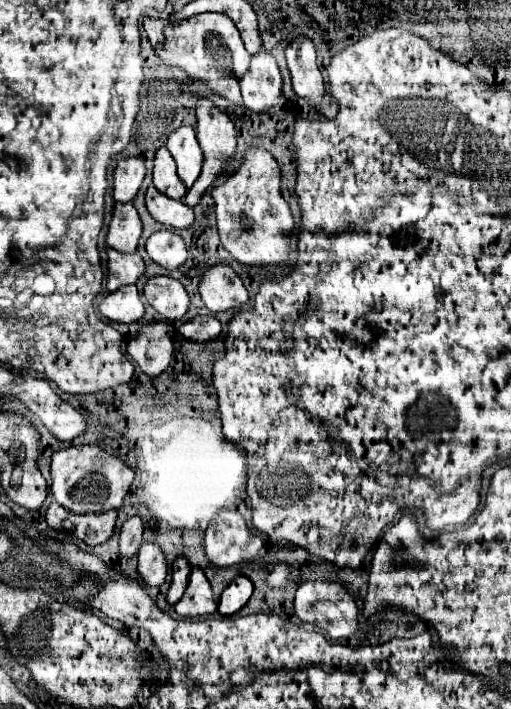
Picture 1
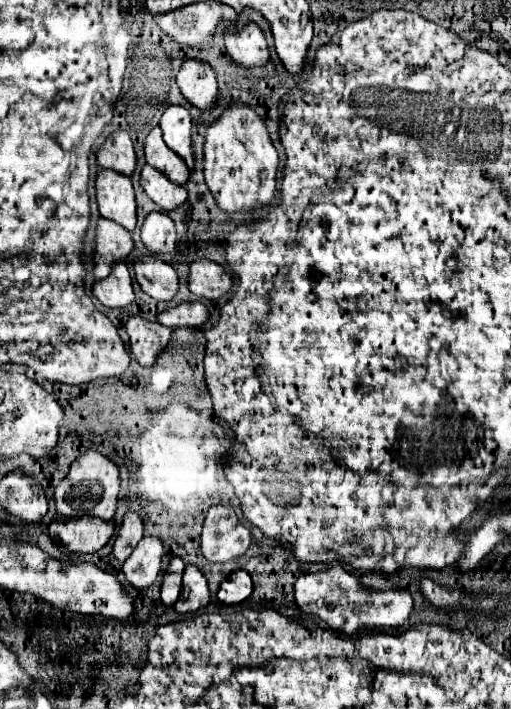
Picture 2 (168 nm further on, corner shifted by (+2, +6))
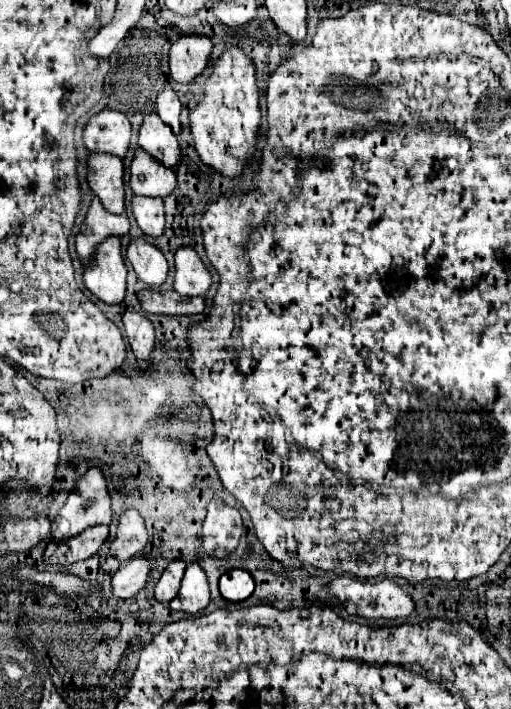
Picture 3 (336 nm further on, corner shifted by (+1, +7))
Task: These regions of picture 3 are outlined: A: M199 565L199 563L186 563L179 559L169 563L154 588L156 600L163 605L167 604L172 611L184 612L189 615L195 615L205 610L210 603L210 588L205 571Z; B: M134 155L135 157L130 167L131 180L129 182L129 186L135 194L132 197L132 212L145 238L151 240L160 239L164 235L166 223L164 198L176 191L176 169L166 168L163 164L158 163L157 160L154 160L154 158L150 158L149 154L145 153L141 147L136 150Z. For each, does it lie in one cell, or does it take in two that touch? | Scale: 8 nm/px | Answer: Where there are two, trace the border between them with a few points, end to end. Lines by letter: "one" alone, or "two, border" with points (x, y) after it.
A: two, border (187, 563), (178, 592), (168, 605)
B: two, border (135, 195), (149, 196), (163, 199)

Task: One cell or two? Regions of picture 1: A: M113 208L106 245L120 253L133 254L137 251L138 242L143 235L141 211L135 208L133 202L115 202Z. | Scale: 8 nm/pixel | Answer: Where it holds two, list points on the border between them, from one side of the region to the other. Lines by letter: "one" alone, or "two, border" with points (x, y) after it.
A: one

